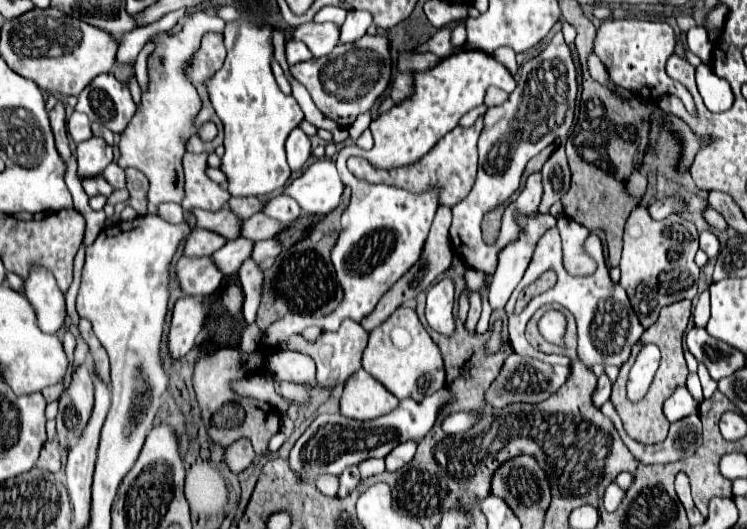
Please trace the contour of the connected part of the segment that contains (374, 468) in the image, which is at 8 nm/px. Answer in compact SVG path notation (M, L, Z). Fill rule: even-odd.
M366 459L366 461L358 463L358 469L360 469L362 479L366 479L366 477L372 477L372 475L382 473L384 471L384 465L376 465L376 459Z

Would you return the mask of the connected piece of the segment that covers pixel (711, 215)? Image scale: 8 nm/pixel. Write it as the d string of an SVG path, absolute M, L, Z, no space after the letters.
M706 207L704 213L702 213L702 217L708 221L708 225L712 225L712 227L716 227L716 229L720 229L720 231L728 229L728 223L724 221L724 217L722 217L720 213L716 213L712 207Z

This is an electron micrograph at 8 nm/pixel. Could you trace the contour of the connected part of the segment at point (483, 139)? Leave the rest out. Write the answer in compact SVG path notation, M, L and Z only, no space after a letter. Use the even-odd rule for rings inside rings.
M556 33L550 45L538 53L534 59L520 67L520 79L516 89L508 95L502 105L490 107L484 113L484 129L478 139L480 169L476 183L466 199L452 207L452 227L450 241L454 251L474 269L492 273L494 271L494 245L486 245L482 239L480 223L486 211L504 203L520 185L524 165L530 157L538 155L554 139L568 135L574 123L574 107L578 95L576 65L572 57L572 47L564 41L562 33Z

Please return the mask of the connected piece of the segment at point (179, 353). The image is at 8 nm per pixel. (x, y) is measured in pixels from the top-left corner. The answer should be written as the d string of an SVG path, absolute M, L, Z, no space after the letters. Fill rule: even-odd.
M180 297L174 303L168 331L168 353L172 359L184 357L196 345L204 317L204 303L200 299Z

